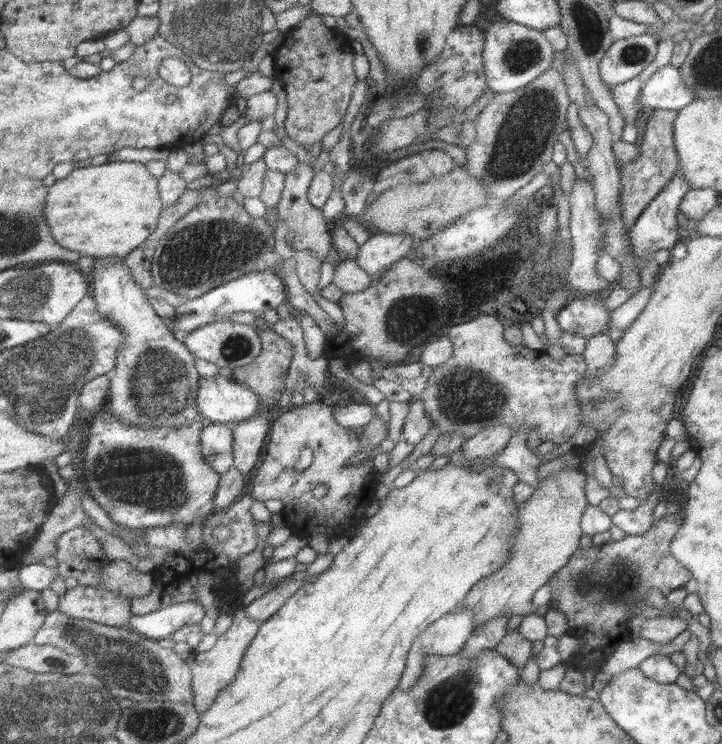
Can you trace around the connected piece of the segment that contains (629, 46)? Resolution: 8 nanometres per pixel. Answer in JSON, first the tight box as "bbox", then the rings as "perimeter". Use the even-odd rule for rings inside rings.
{"bbox":[598,33,657,87],"perimeter":[[[647,33],[611,42],[598,63],[598,74],[608,87],[625,82],[648,66],[655,57],[657,41]]]}

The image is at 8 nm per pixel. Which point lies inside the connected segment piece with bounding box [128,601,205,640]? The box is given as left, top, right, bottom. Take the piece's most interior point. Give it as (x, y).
(163, 623)

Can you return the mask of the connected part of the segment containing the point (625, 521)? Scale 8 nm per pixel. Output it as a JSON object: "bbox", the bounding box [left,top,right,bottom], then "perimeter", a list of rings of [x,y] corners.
{"bbox":[611,492,659,536],"perimeter":[[[655,492],[649,494],[648,498],[640,501],[639,505],[631,510],[619,509],[611,515],[611,522],[621,529],[625,535],[640,536],[647,532],[653,524],[653,507],[659,503],[659,495]]]}

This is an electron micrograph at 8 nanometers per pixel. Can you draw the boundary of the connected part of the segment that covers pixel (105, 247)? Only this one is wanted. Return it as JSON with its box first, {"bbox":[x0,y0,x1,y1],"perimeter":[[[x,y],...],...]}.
{"bbox":[45,162,166,260],"perimeter":[[[106,162],[102,165],[77,167],[67,178],[58,180],[50,190],[45,217],[49,226],[53,226],[51,232],[57,234],[57,242],[95,260],[108,257],[125,259],[157,230],[161,212],[166,208],[159,191],[159,179],[143,162]]]}

